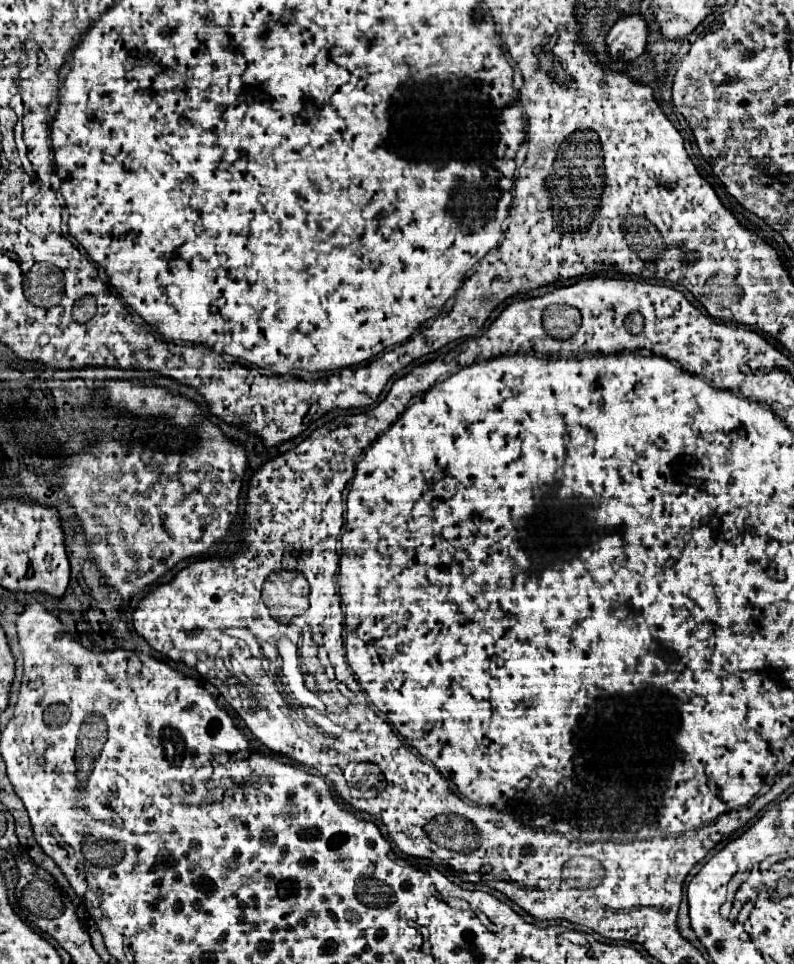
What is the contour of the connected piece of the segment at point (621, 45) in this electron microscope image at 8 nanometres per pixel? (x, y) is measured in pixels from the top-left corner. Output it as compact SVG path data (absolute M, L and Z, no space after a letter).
M632 15L616 21L616 25L606 33L606 51L612 59L634 61L642 55L646 47L648 27L640 15Z

